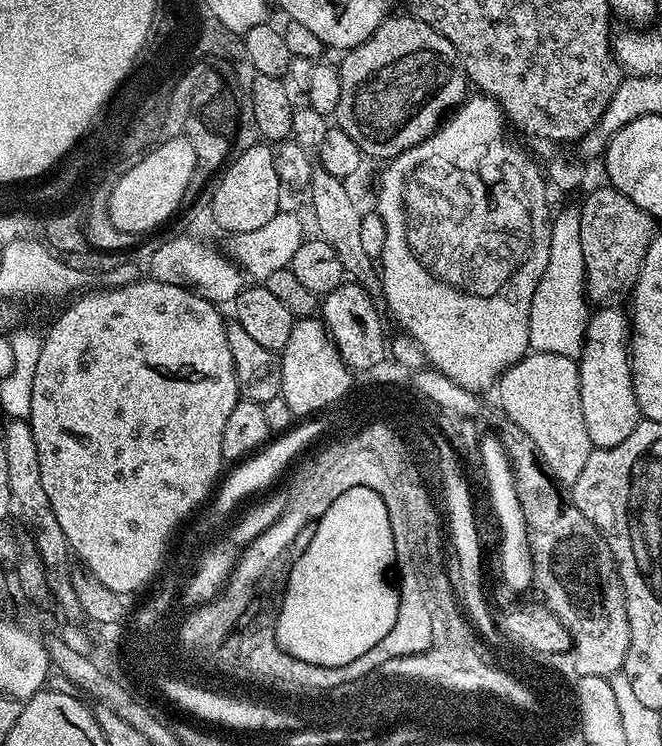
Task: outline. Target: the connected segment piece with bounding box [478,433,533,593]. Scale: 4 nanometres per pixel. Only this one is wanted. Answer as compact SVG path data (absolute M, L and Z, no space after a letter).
M495 433L486 434L481 438L478 458L482 468L481 477L489 482L490 488L492 488L494 506L498 510L498 516L502 520L502 528L504 528L504 534L506 534L504 548L502 548L504 550L502 565L500 566L504 566L504 576L506 576L508 584L523 593L533 585L533 562L529 552L528 527L525 525L525 515L522 514L521 502L518 501L517 491L514 488L512 465L503 446L501 446L499 437Z

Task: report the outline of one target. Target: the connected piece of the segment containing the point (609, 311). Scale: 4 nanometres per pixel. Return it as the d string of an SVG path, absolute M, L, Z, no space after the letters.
M600 306L588 317L584 349L579 358L580 365L580 401L582 402L582 418L586 421L586 434L590 434L593 448L609 448L618 446L618 442L626 442L630 430L634 430L642 417L640 407L632 385L632 361L630 359L630 316L620 306Z

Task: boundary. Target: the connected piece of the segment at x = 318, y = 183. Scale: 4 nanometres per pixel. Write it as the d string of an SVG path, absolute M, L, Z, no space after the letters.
M313 163L306 192L310 194L312 216L318 230L316 234L319 239L333 247L339 262L342 263L345 275L369 294L376 296L381 293L379 271L373 257L366 254L366 250L363 249L359 237L362 212L361 209L358 210L345 187L347 187L345 181L328 174L320 163Z

